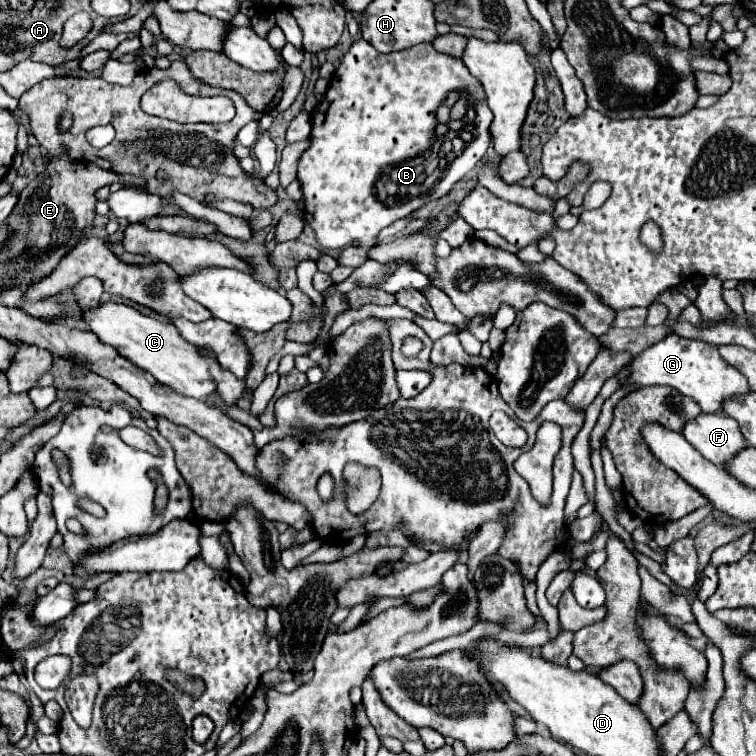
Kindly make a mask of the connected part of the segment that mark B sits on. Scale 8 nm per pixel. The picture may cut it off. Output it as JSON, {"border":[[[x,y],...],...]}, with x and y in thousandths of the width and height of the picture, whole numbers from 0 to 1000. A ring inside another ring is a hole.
{"border":[[[472,52],[467,54],[464,65],[454,73],[448,89],[443,91],[440,97],[440,104],[438,104],[438,112],[430,123],[430,131],[417,142],[417,147],[411,149],[411,179],[409,179],[409,194],[398,202],[396,208],[396,221],[393,221],[393,239],[398,242],[398,253],[401,253],[401,263],[403,263],[403,274],[401,274],[401,287],[403,292],[417,303],[417,311],[425,316],[425,327],[427,329],[452,329],[448,340],[447,349],[462,352],[466,354],[476,353],[485,343],[487,332],[495,325],[495,320],[501,311],[501,306],[512,298],[517,298],[520,292],[541,284],[544,279],[549,276],[557,276],[562,269],[567,266],[578,266],[583,263],[586,258],[591,258],[597,253],[597,247],[612,237],[620,226],[628,224],[631,216],[636,216],[636,210],[642,208],[644,202],[644,194],[649,189],[649,176],[647,176],[647,165],[652,160],[652,149],[649,144],[644,142],[644,128],[642,128],[642,120],[639,120],[639,112],[620,97],[620,91],[615,91],[615,83],[607,78],[607,75],[594,75],[589,70],[581,70],[570,62],[570,57],[554,57],[554,60],[546,60],[541,65],[533,65],[528,67],[525,73],[509,73],[509,70],[499,70],[499,65],[493,65],[493,60],[488,60],[483,52]],[[578,139],[586,139],[589,149],[597,147],[597,155],[612,155],[612,173],[615,173],[615,181],[612,181],[612,194],[610,202],[607,200],[597,200],[597,194],[602,194],[602,189],[597,187],[594,189],[594,197],[586,200],[589,205],[562,205],[573,197],[575,187],[581,184],[578,181]],[[467,319],[478,321],[475,327],[462,325]]]}

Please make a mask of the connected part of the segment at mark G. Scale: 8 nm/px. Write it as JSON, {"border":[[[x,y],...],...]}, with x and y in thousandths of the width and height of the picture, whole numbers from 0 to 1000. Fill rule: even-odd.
{"border":[[[893,440],[864,454],[845,470],[840,470],[827,483],[827,488],[832,491],[832,499],[821,507],[824,515],[835,515],[835,512],[845,515],[856,509],[885,509],[898,520],[919,528],[933,546],[948,546],[959,525],[991,517],[985,499],[951,472],[951,464],[946,456],[938,456],[933,451],[919,451],[919,448],[903,448]]]}

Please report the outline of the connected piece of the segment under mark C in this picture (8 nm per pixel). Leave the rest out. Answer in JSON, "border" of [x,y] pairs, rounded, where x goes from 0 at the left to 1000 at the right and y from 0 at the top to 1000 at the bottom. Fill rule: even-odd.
{"border":[[[149,398],[104,409],[104,422],[131,446],[134,454],[147,456],[149,462],[155,462],[155,467],[160,467],[160,472],[165,472],[184,488],[192,488],[210,507],[226,512],[237,522],[271,528],[276,520],[290,520],[298,528],[298,536],[311,536],[313,528],[327,517],[321,501],[306,499],[303,491],[295,491],[287,475],[266,472],[261,467],[261,459],[242,451],[224,425],[200,422],[173,403]]]}

